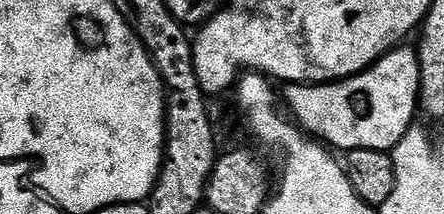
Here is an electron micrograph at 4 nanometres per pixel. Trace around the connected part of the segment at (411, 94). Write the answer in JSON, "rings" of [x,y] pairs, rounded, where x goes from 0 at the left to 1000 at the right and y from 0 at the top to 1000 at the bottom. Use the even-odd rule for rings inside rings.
{"rings":[[[905,210],[874,238],[851,294],[840,294],[822,332],[809,336],[806,350],[793,350],[786,369],[755,388],[700,388],[694,397],[655,388],[640,421],[640,495],[669,589],[743,692],[770,687],[770,710],[777,715],[800,696],[854,696],[883,710],[885,682],[921,617],[923,593],[932,589],[930,533],[937,542],[944,519],[939,495],[944,266],[928,215]]]}

